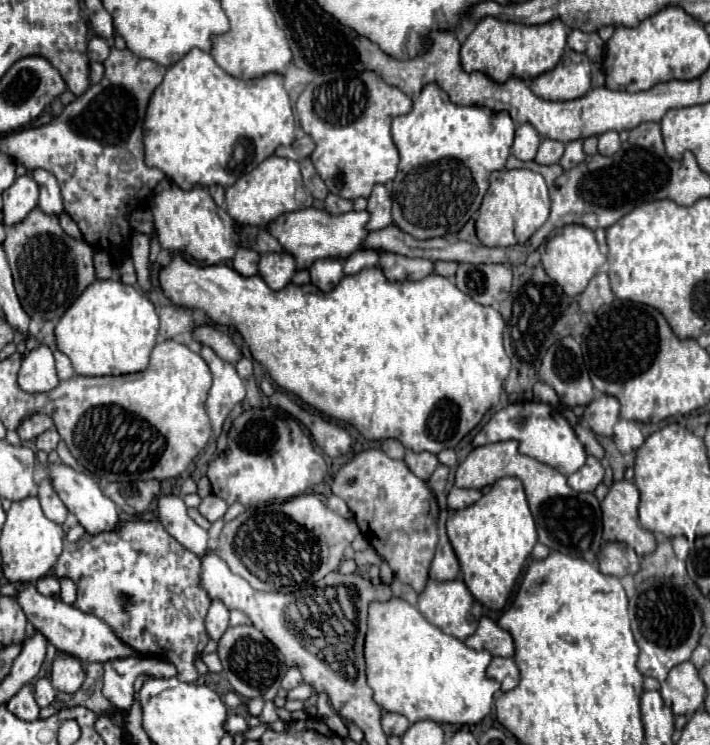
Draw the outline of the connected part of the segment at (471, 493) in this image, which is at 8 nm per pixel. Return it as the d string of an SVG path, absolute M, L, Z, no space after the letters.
M452 487L448 493L448 507L450 509L462 509L468 507L472 503L476 503L482 497L482 493L478 489L460 489L460 487Z

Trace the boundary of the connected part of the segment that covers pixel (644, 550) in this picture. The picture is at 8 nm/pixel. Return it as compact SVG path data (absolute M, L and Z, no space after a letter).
M616 481L602 501L604 541L618 541L632 547L640 557L656 549L654 533L638 525L640 493L630 481Z

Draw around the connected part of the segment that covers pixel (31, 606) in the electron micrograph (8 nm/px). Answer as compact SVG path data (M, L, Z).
M32 583L24 585L16 599L18 599L18 603L22 603L26 619L62 653L74 655L84 663L92 663L92 661L104 663L104 661L118 659L118 657L138 655L138 651L132 649L130 645L126 645L120 637L116 637L116 633L110 629L110 625L106 625L102 619L98 619L94 615L86 615L86 613L78 611L76 607L62 603L56 597L40 595Z

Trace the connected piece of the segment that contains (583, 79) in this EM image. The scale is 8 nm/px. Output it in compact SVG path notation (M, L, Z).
M572 49L564 51L560 63L530 81L530 89L540 99L568 101L586 95L590 89L590 59Z

